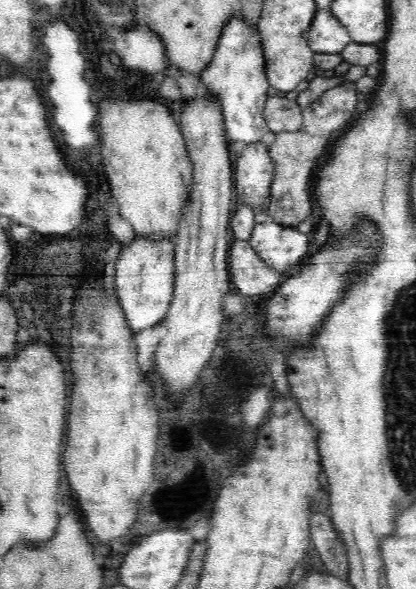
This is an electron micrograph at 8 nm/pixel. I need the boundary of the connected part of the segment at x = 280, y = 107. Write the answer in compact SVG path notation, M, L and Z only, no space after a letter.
M274 92L269 94L263 113L268 130L274 133L300 130L303 123L303 107Z

